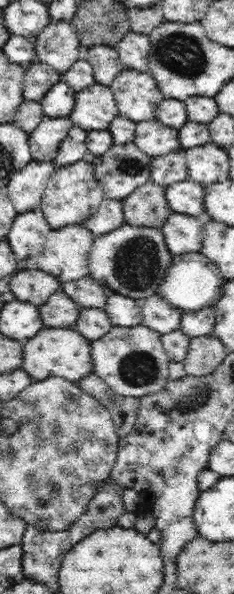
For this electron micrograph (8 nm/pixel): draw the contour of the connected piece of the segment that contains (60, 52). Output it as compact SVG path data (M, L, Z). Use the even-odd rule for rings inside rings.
M52 21L36 37L36 57L64 75L82 56L80 39L69 21Z

